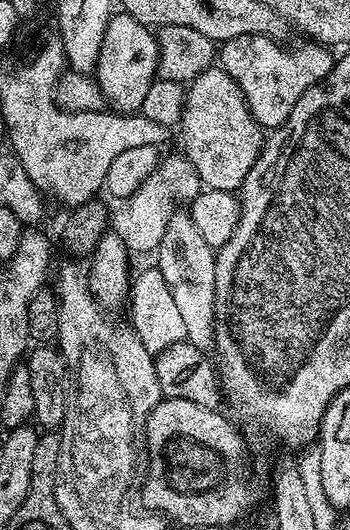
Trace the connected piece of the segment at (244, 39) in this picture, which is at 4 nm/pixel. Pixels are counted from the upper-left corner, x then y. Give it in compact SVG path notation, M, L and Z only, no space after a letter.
M243 35L223 40L218 51L219 62L224 70L230 73L230 77L234 77L234 81L246 97L252 115L264 129L281 127L286 121L286 117L290 117L298 97L302 97L302 93L309 91L315 83L322 82L332 72L334 55L328 52L331 50L327 46L315 41L304 41L301 47L292 47L289 51L284 46L283 42L271 39L269 35Z

